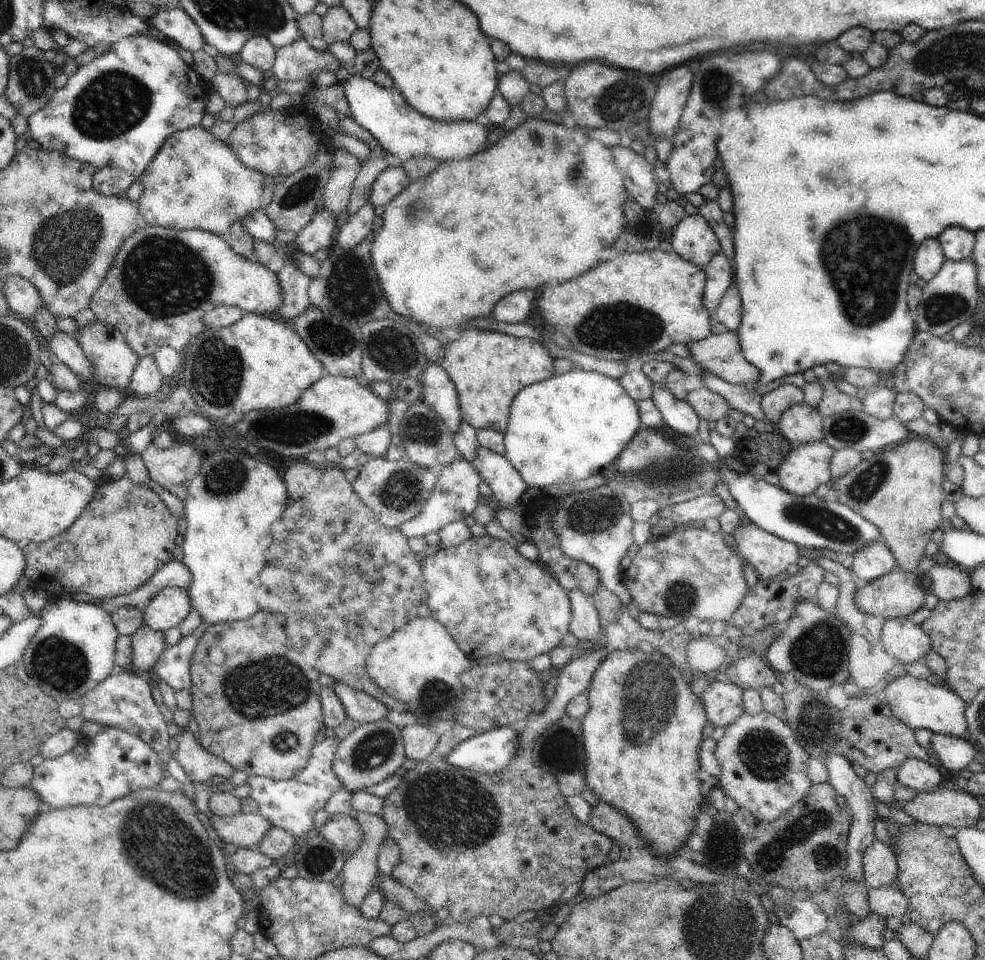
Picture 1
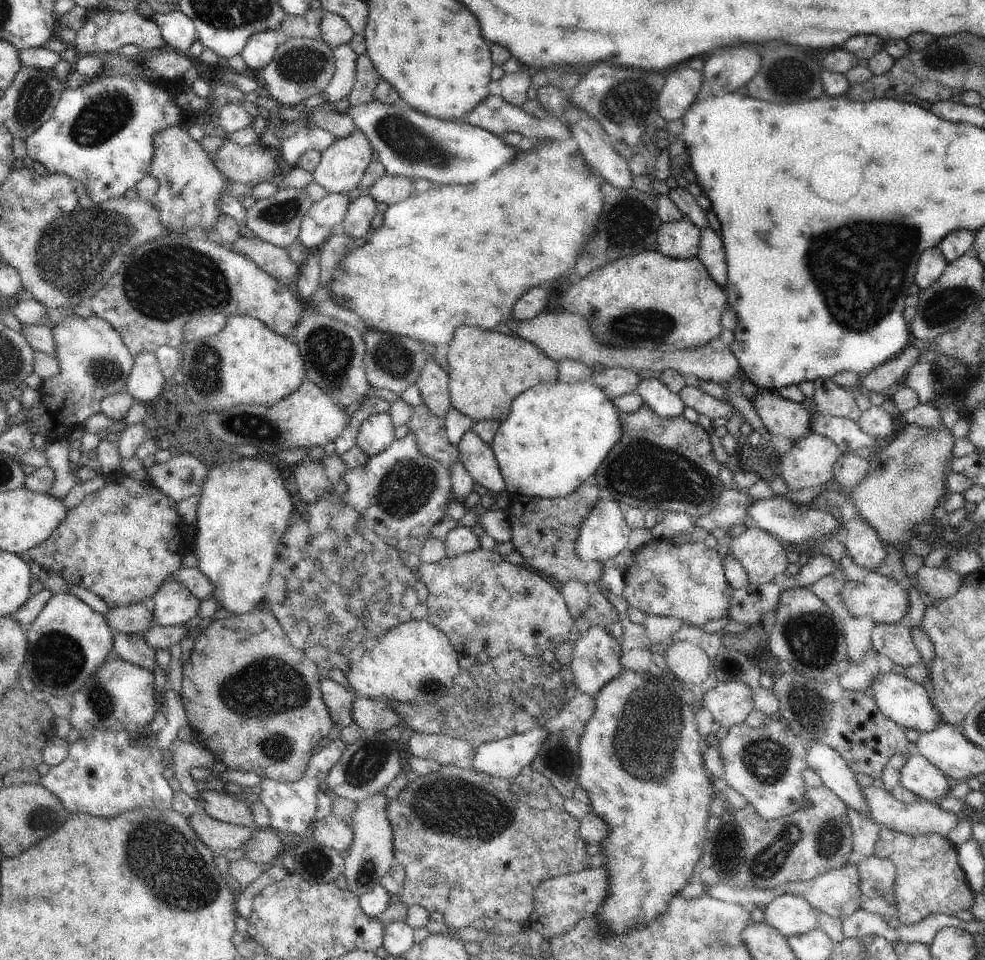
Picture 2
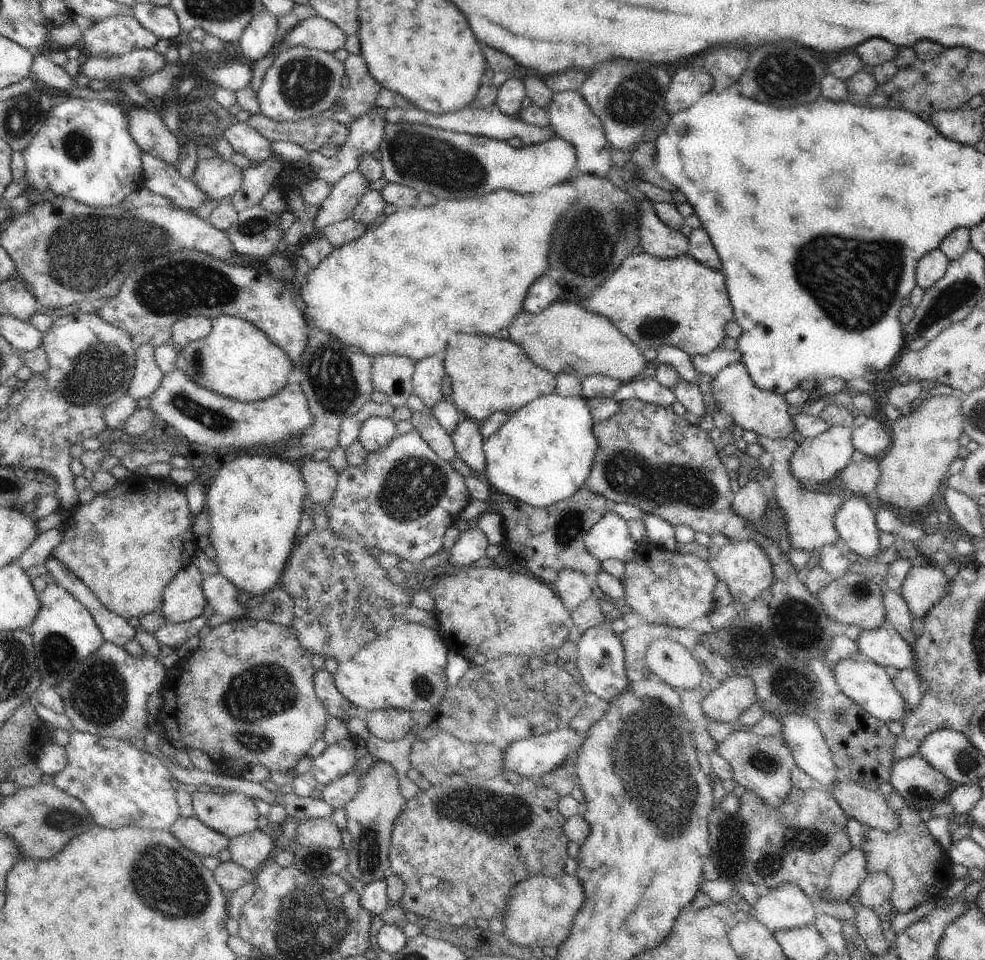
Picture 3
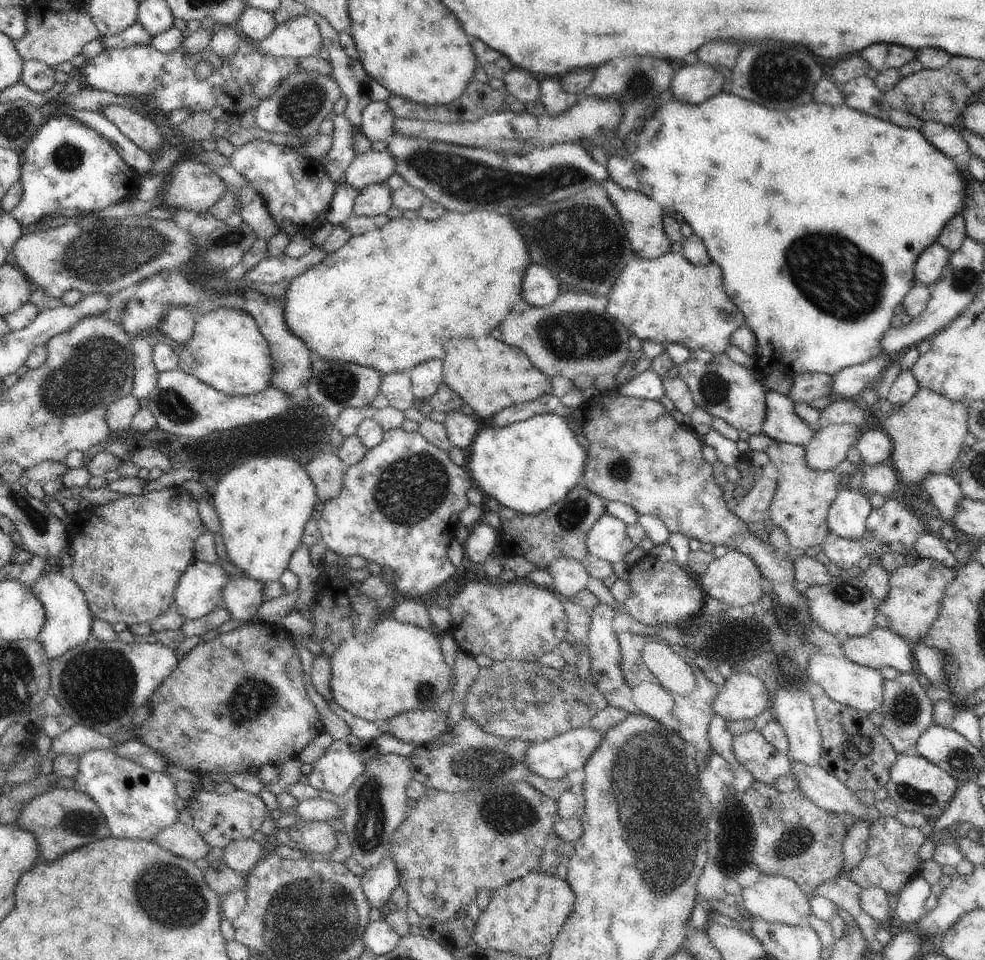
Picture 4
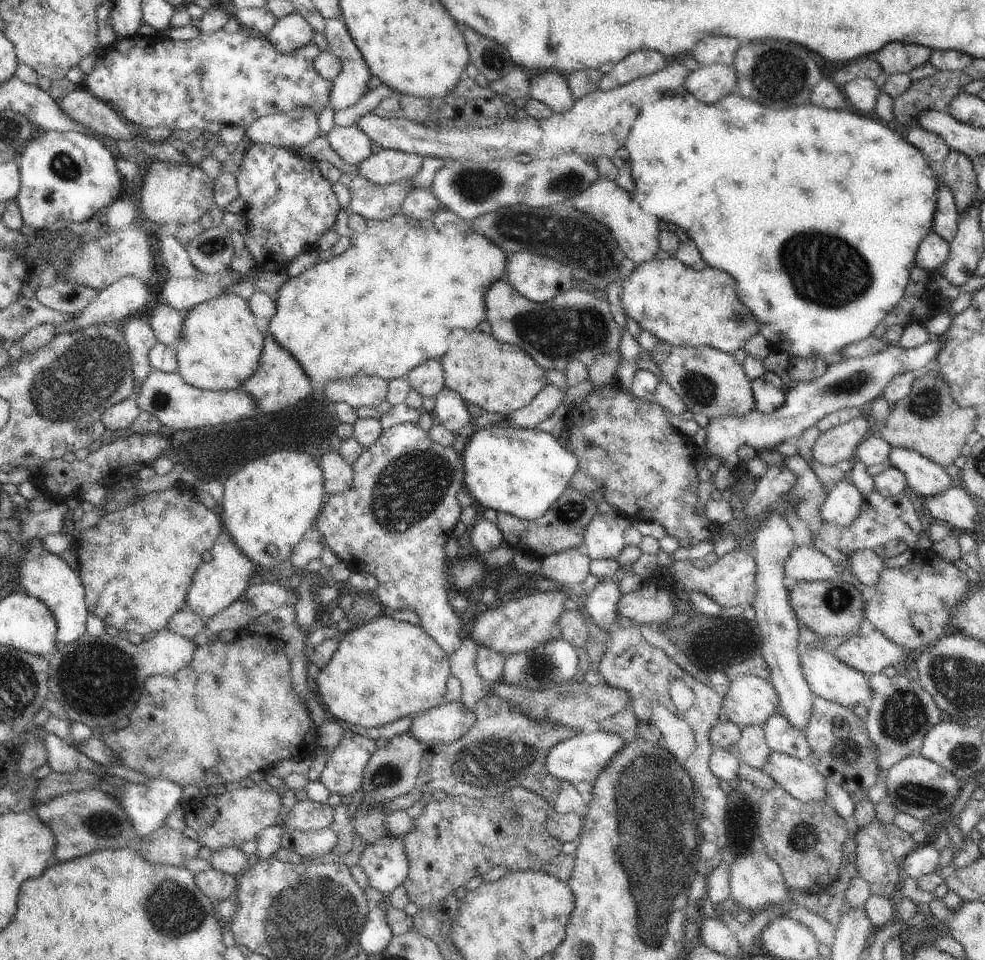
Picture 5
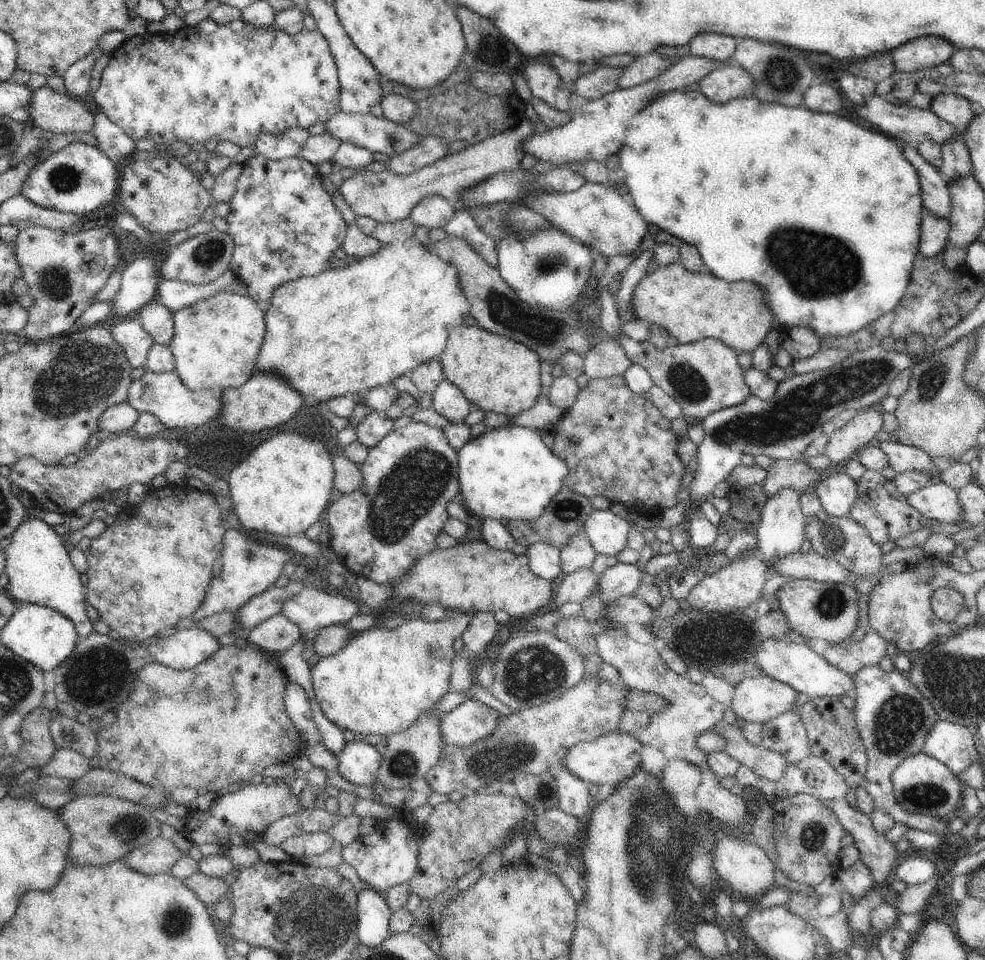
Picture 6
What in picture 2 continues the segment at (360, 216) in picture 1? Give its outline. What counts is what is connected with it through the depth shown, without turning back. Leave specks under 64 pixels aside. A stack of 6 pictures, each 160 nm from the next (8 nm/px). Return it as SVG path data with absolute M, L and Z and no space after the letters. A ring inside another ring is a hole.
M368 194L360 196L348 206L344 222L339 225L338 230L360 242L372 230L371 222L377 213L376 200Z

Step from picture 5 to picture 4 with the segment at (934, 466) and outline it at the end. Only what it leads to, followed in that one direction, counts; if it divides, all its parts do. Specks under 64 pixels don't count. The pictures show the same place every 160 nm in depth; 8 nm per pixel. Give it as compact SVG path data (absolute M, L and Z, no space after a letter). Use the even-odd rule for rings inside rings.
M951 473L944 474L928 474L920 487L924 488L930 496L932 504L940 511L939 517L946 523L950 523L956 510L961 506L962 488L956 479L956 475Z

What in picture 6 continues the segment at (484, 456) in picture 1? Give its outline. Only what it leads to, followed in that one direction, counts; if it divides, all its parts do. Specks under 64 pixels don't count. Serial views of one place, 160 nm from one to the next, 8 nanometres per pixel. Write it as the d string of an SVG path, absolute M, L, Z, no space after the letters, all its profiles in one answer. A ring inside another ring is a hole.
M445 378L433 392L432 408L450 423L462 423L472 404L458 386Z

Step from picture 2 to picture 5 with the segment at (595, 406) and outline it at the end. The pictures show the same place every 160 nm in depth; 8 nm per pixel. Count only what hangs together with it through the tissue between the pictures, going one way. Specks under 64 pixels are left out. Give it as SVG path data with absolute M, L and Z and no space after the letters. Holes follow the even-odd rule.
M509 424L478 428L466 443L461 459L465 488L475 498L476 505L493 508L498 513L510 513L528 521L540 518L562 496L578 466L576 456L549 433L536 428L514 428Z

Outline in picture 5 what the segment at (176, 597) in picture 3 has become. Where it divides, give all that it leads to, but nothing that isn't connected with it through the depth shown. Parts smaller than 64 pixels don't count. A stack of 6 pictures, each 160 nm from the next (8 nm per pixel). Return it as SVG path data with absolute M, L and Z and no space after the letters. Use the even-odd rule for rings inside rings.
M224 530L214 544L214 555L209 563L202 563L193 576L186 604L201 617L207 619L220 614L226 607L243 596L250 586L253 574L261 573L254 561L242 554L231 534Z

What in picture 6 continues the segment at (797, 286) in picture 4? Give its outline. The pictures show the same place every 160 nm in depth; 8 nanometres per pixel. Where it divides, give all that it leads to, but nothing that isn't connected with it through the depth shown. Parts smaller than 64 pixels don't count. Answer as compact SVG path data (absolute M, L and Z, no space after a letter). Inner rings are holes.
M676 89L667 93L662 93L659 98L654 97L648 101L644 108L634 113L630 118L625 130L625 139L622 148L617 152L620 161L620 168L624 172L626 180L625 184L629 190L630 201L637 208L641 217L648 225L656 226L657 229L662 229L664 232L677 236L684 243L691 244L697 248L701 254L704 264L708 271L716 275L718 278L724 278L728 282L736 282L736 280L750 280L758 282L760 286L766 288L767 305L772 309L775 316L775 324L784 331L793 326L806 325L815 330L815 333L823 340L824 337L845 337L849 334L862 330L871 322L877 321L878 318L884 316L887 312L894 310L894 307L902 300L907 289L907 284L910 282L913 260L919 251L919 234L921 225L921 216L923 215L923 200L921 197L921 186L919 183L917 170L904 158L902 144L892 142L879 133L877 130L868 129L864 126L854 124L852 120L847 120L836 113L817 113L812 110L804 110L804 108L786 108L783 104L772 104L772 102L761 101L754 96L737 98L727 103L715 103L707 99L700 90L685 91L685 89Z

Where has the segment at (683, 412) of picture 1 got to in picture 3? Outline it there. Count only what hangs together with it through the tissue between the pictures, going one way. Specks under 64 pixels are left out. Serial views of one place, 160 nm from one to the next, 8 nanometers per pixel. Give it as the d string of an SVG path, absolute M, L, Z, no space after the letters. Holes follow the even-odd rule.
M654 378L626 382L614 392L612 398L620 403L629 399L637 399L662 408L670 408L676 402L672 390L662 386Z

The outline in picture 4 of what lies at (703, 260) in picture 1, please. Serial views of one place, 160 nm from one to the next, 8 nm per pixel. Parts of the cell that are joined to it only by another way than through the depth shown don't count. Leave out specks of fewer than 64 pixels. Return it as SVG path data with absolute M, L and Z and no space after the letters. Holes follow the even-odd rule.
M612 179L601 181L599 186L603 188L615 211L620 215L630 248L638 258L657 259L670 252L672 243L663 229L663 218L666 214L653 198L645 195L642 190L622 188Z

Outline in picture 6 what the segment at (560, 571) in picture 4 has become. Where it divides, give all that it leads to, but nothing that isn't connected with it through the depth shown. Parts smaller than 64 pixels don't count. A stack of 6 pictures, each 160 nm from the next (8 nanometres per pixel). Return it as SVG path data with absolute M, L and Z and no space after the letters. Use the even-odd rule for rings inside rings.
M578 531L561 549L561 569L564 576L584 567L591 567L597 552L584 531Z

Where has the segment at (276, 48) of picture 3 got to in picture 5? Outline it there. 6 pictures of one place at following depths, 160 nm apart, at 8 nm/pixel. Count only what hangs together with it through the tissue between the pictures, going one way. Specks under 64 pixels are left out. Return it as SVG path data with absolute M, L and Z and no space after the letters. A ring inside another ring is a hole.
M294 11L277 19L266 36L280 53L294 53L297 48L312 41L312 32L313 28L306 22L305 17Z

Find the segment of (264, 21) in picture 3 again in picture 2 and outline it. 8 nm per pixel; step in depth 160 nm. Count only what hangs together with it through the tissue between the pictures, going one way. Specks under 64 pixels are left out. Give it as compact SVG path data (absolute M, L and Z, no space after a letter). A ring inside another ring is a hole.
M278 31L256 33L248 40L240 56L251 74L256 75L272 62L278 46L281 46L278 44Z

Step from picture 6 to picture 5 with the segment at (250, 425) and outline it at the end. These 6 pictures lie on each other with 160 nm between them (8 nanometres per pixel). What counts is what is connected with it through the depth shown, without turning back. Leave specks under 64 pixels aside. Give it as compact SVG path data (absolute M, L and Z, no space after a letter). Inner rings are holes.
M266 334L263 344L258 370L254 376L241 384L241 389L253 398L259 409L258 414L264 414L264 412L274 414L286 407L294 406L298 401L304 400L312 394L309 378L302 370L301 364L268 334Z

